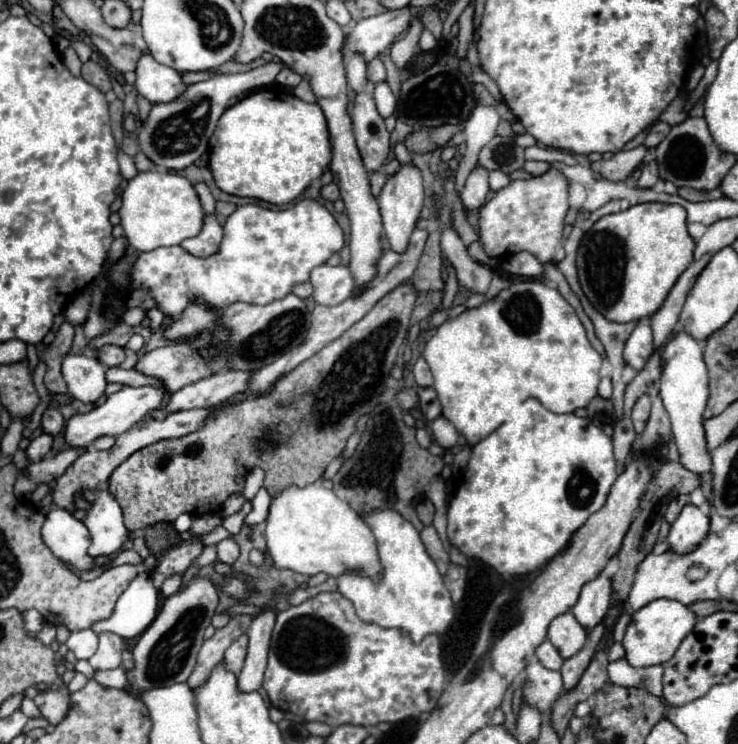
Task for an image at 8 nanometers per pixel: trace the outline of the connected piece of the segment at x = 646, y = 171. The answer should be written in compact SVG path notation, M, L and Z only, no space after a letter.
M651 161L651 163L647 163L645 167L643 167L643 173L641 173L641 177L637 179L637 187L639 189L651 189L655 183L657 183L657 165L655 165L655 161Z

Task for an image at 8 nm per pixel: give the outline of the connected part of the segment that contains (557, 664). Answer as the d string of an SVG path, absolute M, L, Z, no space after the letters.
M547 639L537 647L537 659L541 661L541 665L545 665L551 671L559 671L563 665L563 657Z

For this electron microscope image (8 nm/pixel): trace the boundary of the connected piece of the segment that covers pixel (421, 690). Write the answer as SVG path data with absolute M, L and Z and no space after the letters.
M337 591L319 593L297 607L277 613L263 689L267 691L271 705L281 711L303 709L303 715L307 713L307 721L321 721L331 727L345 723L373 727L381 721L397 723L431 711L441 697L443 685L445 671L437 635L429 635L425 641L413 645L409 635L399 629L381 629L379 625L361 621L353 611L351 601Z

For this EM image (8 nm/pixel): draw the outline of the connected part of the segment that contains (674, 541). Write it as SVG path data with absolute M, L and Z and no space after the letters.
M685 505L677 521L671 525L667 535L667 545L671 551L685 555L693 551L709 533L709 519L707 515L693 505Z

